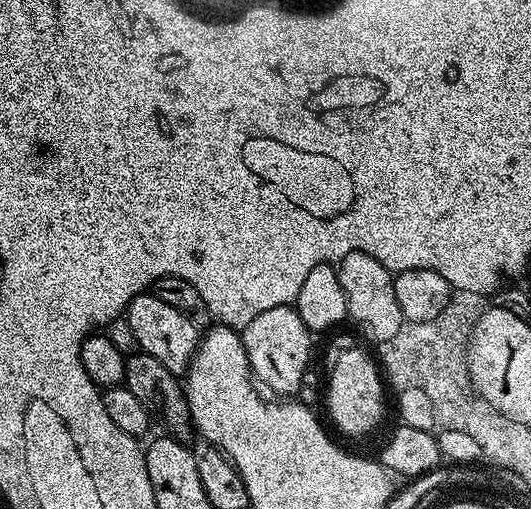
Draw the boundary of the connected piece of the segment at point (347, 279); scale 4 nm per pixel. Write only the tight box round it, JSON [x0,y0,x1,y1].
[336,252,403,344]

